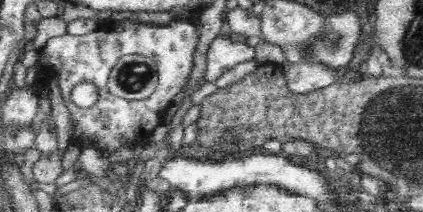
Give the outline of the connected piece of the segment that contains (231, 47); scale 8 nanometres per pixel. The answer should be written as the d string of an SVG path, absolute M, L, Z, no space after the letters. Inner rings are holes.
M224 34L213 39L209 45L206 57L206 83L216 83L220 75L240 63L256 61L255 47L246 41L232 41L230 35Z

